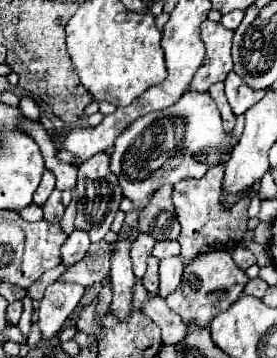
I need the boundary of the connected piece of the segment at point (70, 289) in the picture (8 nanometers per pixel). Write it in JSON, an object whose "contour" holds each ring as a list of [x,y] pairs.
{"contour":[[[54,282],[46,288],[38,308],[38,326],[42,330],[44,342],[50,342],[56,336],[56,332],[62,328],[66,318],[80,304],[84,290],[86,290],[84,286],[68,282]]]}

